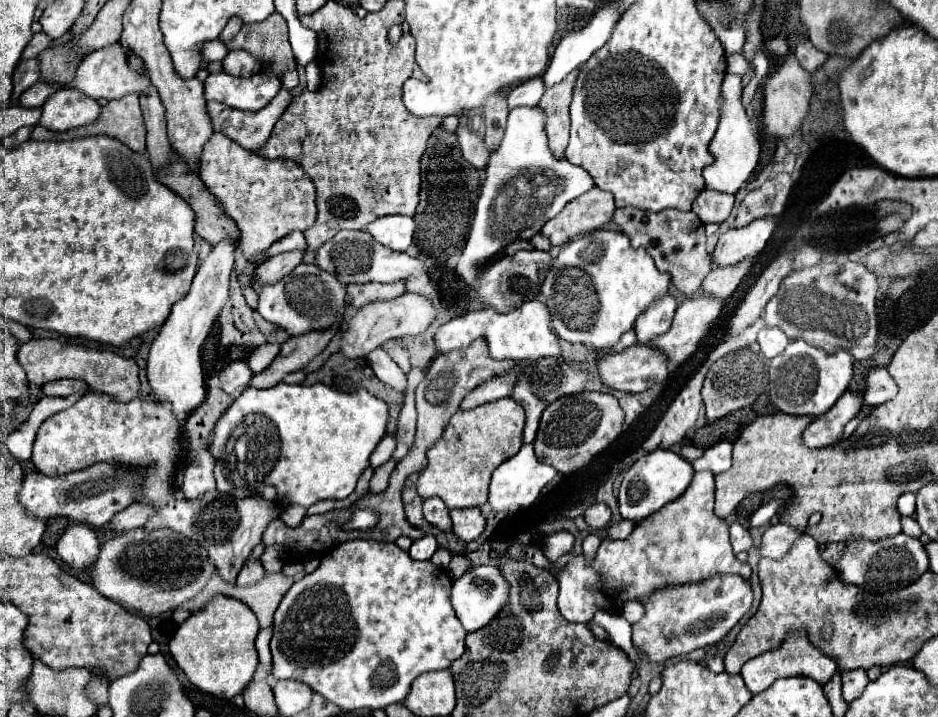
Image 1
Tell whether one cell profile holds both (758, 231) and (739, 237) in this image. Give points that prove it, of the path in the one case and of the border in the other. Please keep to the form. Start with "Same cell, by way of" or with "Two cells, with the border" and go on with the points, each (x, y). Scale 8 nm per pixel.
Same cell, by way of (748, 236)

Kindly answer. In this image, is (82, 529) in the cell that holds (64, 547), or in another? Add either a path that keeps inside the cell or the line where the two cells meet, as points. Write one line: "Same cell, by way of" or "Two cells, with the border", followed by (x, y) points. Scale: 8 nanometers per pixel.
Same cell, by way of (69, 535)

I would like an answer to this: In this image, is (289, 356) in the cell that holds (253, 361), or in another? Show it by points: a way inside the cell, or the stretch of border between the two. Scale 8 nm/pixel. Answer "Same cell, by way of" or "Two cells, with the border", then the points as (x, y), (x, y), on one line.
Two cells, with the border (254, 373), (262, 373), (262, 370), (268, 368), (274, 361), (274, 358), (280, 353), (281, 346)

